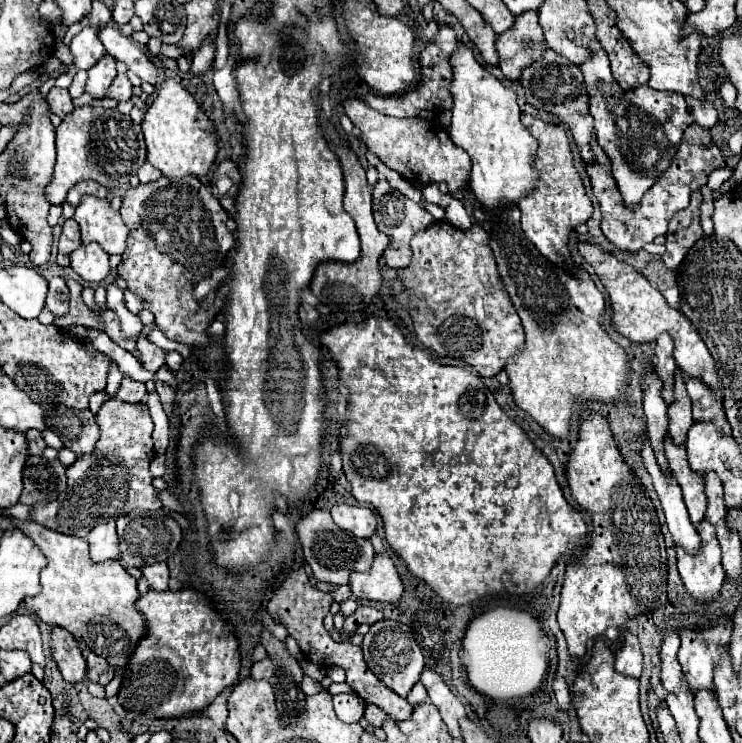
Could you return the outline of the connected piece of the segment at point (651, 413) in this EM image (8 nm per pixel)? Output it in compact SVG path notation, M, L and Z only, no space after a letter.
M648 372L648 376L644 378L644 418L648 440L656 454L658 466L664 474L670 474L668 460L664 456L664 438L668 434L668 404L662 400L660 386L662 382L660 378L656 378L656 372Z

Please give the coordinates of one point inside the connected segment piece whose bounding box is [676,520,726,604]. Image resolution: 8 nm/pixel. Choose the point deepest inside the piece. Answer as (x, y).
(702, 574)

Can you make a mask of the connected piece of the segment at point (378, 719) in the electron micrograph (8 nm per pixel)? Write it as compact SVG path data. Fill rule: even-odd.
M366 706L366 712L364 712L364 718L372 724L372 726L380 726L382 722L384 722L384 718L386 718L386 714L378 708L378 706Z

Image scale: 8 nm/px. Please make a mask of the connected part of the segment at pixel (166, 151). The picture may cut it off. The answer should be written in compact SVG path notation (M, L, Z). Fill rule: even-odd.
M166 78L158 86L158 94L144 114L142 132L146 140L148 162L168 178L182 178L190 174L204 176L218 152L212 122L200 110L192 94L174 78Z

